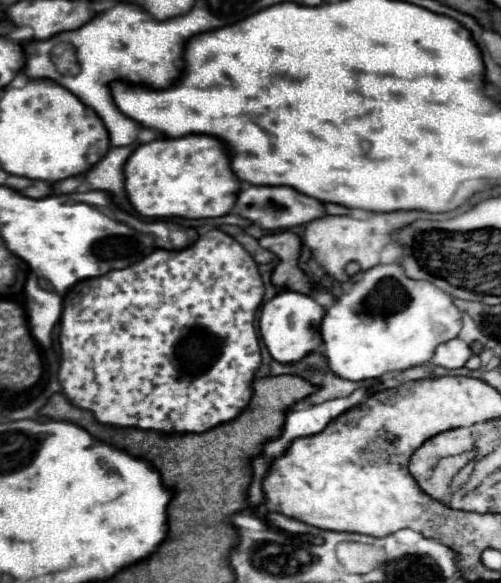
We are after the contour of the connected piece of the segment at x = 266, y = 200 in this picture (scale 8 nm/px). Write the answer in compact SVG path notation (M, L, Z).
M244 185L238 191L238 199L236 199L232 213L252 221L254 225L258 225L264 231L290 229L296 225L306 225L306 223L326 215L320 201L316 201L308 195L302 195L302 193L294 191L292 187L260 187L260 185Z

